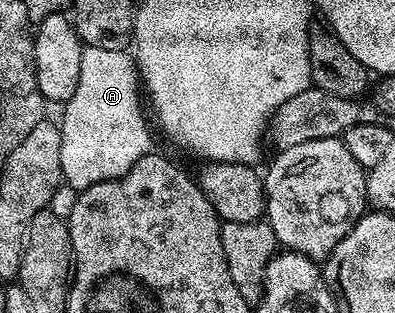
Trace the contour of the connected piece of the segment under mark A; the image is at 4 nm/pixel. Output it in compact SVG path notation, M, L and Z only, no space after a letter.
M86 46L80 56L80 84L76 84L76 96L72 96L72 100L65 103L66 110L60 117L60 129L63 134L63 147L61 149L61 160L63 160L62 176L65 185L71 186L74 192L86 190L92 184L100 184L107 182L113 178L122 178L132 168L132 164L136 164L136 160L140 160L144 155L151 153L150 146L150 130L146 127L146 118L142 115L142 106L138 103L138 90L140 94L140 75L136 69L136 63L126 50L109 50L108 48L96 48L95 46Z

